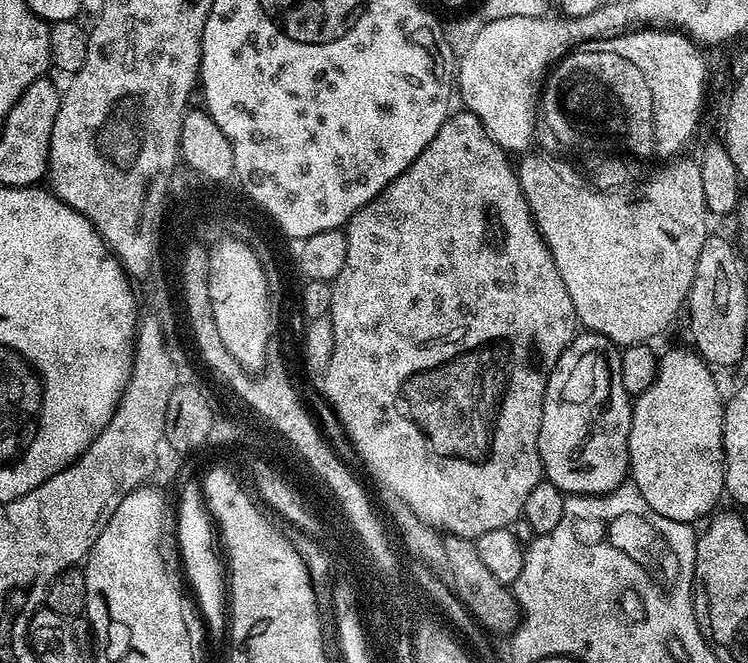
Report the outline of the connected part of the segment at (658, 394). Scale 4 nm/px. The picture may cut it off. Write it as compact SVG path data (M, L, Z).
M672 348L665 356L661 355L654 382L641 396L635 397L628 439L628 467L631 483L656 516L695 525L696 520L703 521L717 511L716 503L726 492L726 400L723 395L720 397L717 373L707 359L688 348Z

